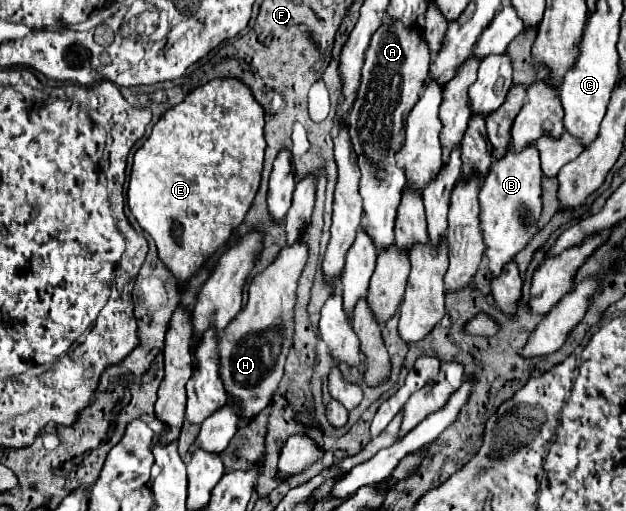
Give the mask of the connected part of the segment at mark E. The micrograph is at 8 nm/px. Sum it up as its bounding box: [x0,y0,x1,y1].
[129,78,265,284]

